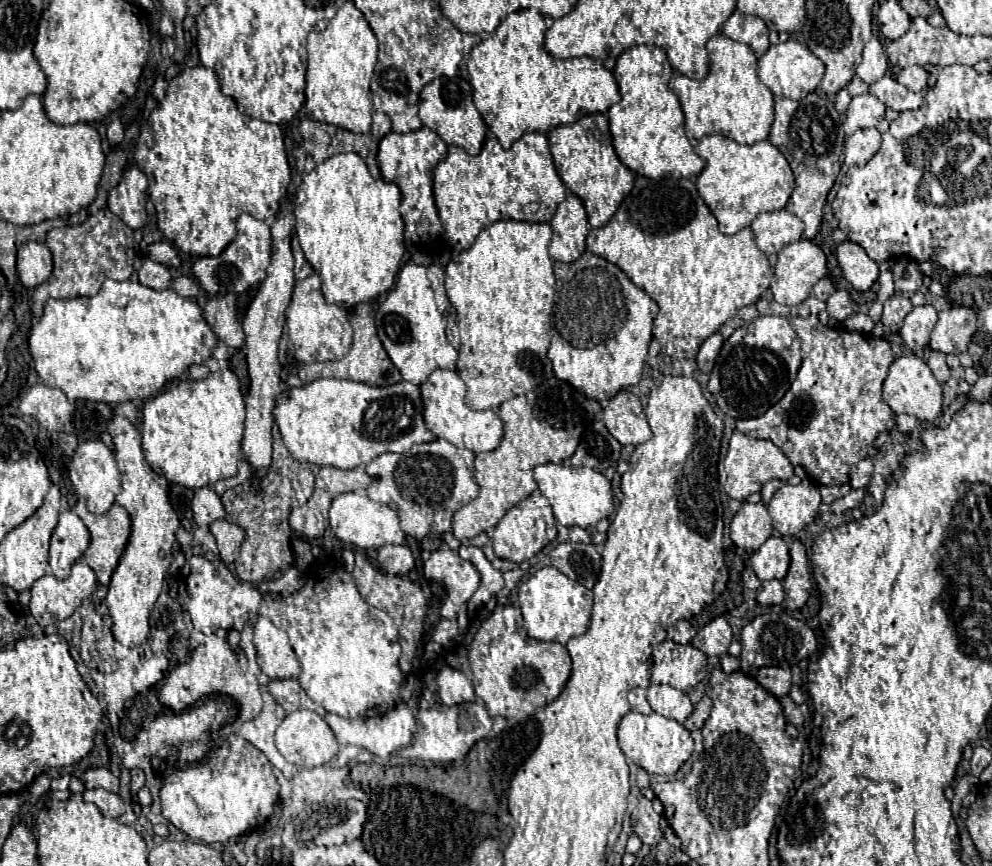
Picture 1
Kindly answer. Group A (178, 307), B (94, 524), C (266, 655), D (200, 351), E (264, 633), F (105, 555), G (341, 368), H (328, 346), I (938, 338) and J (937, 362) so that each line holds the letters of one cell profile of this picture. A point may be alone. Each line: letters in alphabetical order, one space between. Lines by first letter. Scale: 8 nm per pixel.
A D
B F
C E
G
H
I
J

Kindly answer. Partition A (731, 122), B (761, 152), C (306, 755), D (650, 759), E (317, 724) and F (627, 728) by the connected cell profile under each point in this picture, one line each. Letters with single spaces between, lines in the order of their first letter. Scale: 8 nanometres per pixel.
A
B
C E
D F

